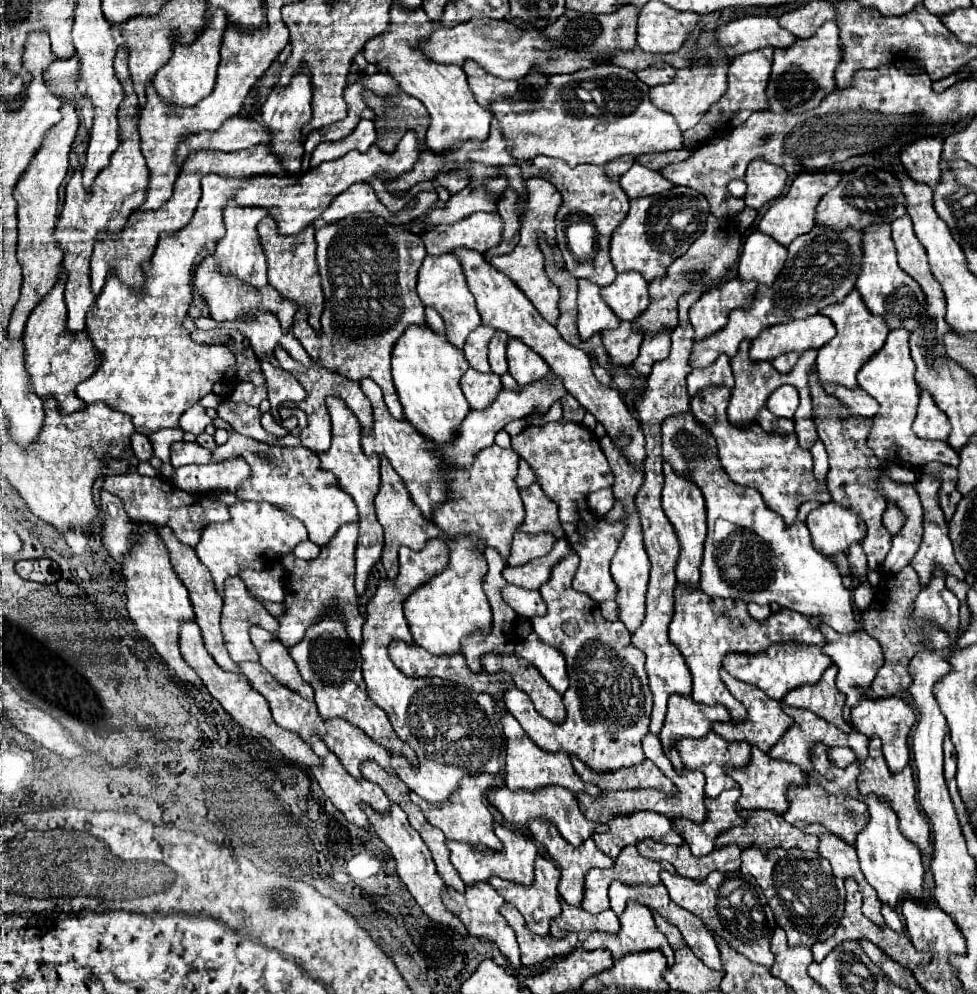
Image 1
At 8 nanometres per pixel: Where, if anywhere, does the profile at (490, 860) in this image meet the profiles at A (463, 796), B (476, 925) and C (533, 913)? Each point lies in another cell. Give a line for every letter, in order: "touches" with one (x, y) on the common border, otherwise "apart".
A: touches (483, 845)
B: touches (477, 883)
C: touches (517, 882)

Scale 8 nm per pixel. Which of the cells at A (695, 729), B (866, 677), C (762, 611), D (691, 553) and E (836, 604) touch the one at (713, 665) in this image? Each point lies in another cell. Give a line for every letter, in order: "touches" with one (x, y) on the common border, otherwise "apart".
A: touches (712, 705)
B: touches (824, 636)
C: touches (753, 618)
D: touches (686, 587)
E: touches (721, 597)

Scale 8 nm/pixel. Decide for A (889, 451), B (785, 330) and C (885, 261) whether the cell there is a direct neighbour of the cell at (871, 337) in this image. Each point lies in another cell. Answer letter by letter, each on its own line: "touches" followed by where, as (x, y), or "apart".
A: touches (870, 359)
B: touches (833, 327)
C: touches (870, 311)

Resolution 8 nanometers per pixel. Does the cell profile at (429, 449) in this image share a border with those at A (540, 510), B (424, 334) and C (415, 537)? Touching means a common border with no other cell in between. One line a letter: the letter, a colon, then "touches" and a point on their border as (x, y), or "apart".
A: apart
B: touches (432, 440)
C: touches (405, 489)

